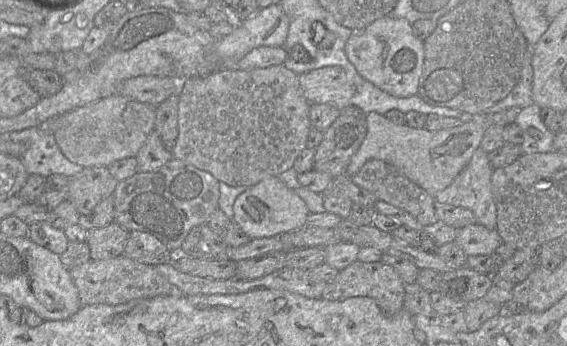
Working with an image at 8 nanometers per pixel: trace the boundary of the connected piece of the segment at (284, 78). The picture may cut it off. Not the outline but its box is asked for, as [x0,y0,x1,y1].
[172,65,311,186]

